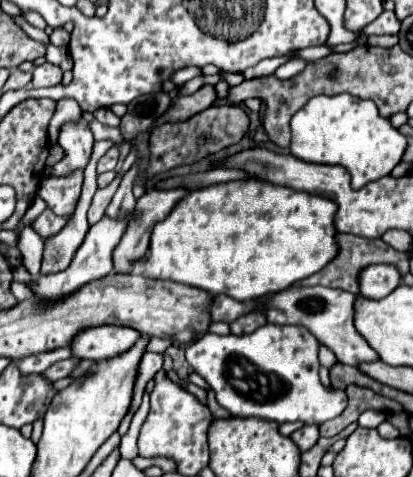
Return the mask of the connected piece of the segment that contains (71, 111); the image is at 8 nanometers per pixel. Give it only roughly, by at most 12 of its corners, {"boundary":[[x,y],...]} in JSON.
{"boundary":[[76,100],[56,102],[50,128],[50,142],[56,144],[58,128],[66,120],[78,120],[82,110]]}

